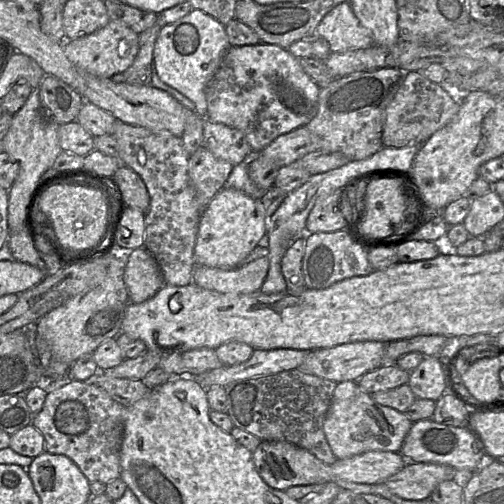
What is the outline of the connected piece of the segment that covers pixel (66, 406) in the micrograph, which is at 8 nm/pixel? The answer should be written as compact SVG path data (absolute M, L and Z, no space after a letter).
M66 380L49 388L41 411L34 415L31 424L44 436L45 451L70 458L90 483L108 484L120 478L125 419L126 407L93 382Z

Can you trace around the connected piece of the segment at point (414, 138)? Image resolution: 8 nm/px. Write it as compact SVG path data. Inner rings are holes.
M419 71L406 72L405 79L386 108L382 132L384 147L422 145L435 132L446 126L458 113L460 102L454 100L440 84L436 84Z

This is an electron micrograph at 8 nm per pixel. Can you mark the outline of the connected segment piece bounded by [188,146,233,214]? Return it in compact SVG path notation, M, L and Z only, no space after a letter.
M200 146L190 156L188 175L201 214L210 200L224 187L232 169L231 163L215 157L204 146Z

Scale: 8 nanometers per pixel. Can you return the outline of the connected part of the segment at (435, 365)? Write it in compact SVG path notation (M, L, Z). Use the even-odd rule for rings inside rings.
M424 357L421 363L410 372L408 385L416 399L437 401L444 395L446 381L440 357Z

